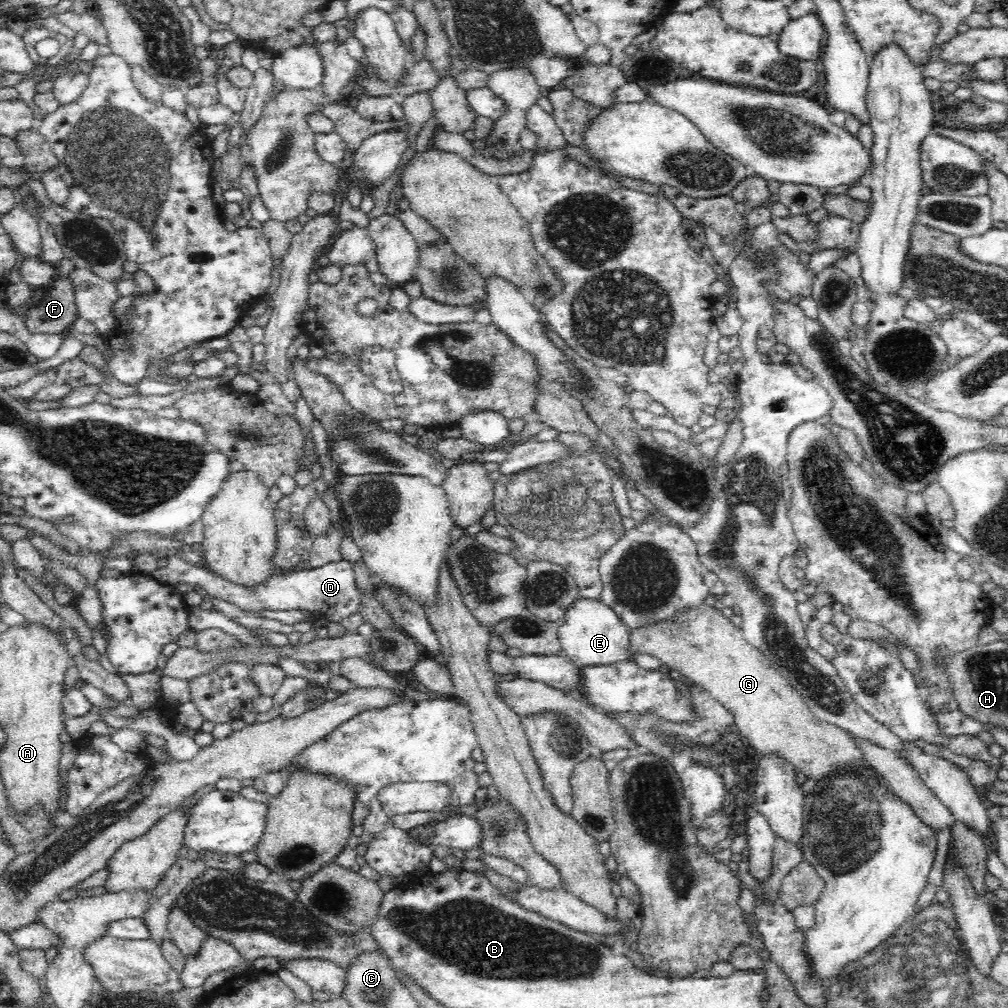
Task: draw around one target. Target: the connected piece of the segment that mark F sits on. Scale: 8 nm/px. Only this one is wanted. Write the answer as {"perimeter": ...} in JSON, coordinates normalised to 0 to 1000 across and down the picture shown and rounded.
{"perimeter":[[[62,256],[58,260],[56,272],[53,279],[41,287],[41,290],[34,296],[34,300],[22,305],[20,313],[24,318],[25,326],[32,331],[57,331],[64,332],[71,321],[79,315],[77,305],[75,304],[72,270],[73,261],[68,256]]]}

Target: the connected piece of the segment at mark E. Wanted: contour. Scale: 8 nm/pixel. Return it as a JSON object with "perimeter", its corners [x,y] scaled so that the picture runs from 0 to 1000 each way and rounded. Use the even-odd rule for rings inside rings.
{"perimeter":[[[571,594],[560,611],[560,618],[554,623],[555,639],[558,648],[567,653],[571,660],[607,661],[630,655],[625,638],[626,625],[620,617],[596,595]]]}

